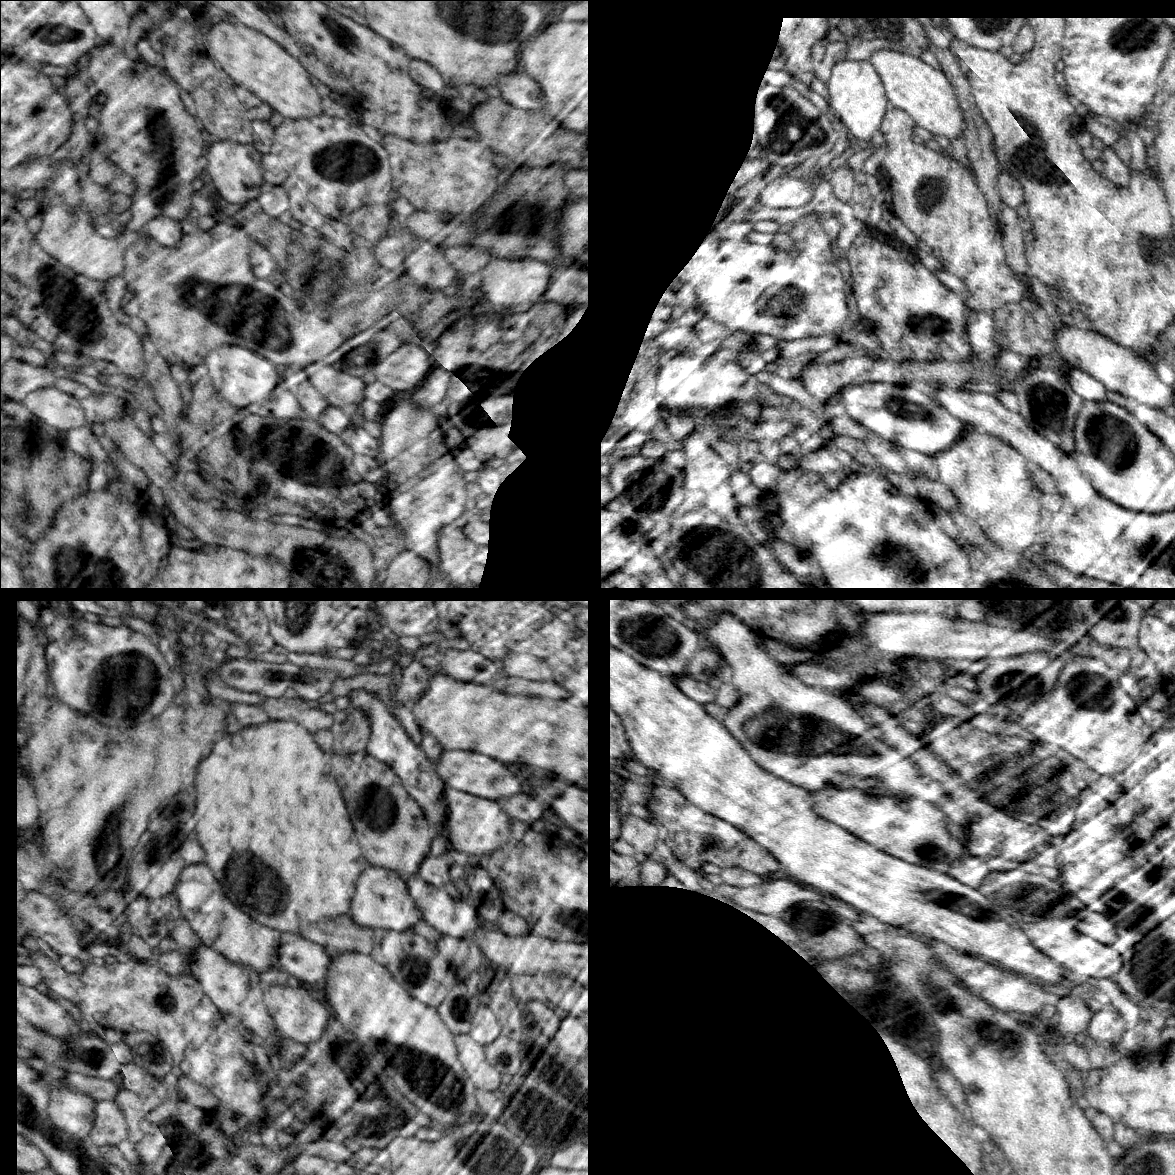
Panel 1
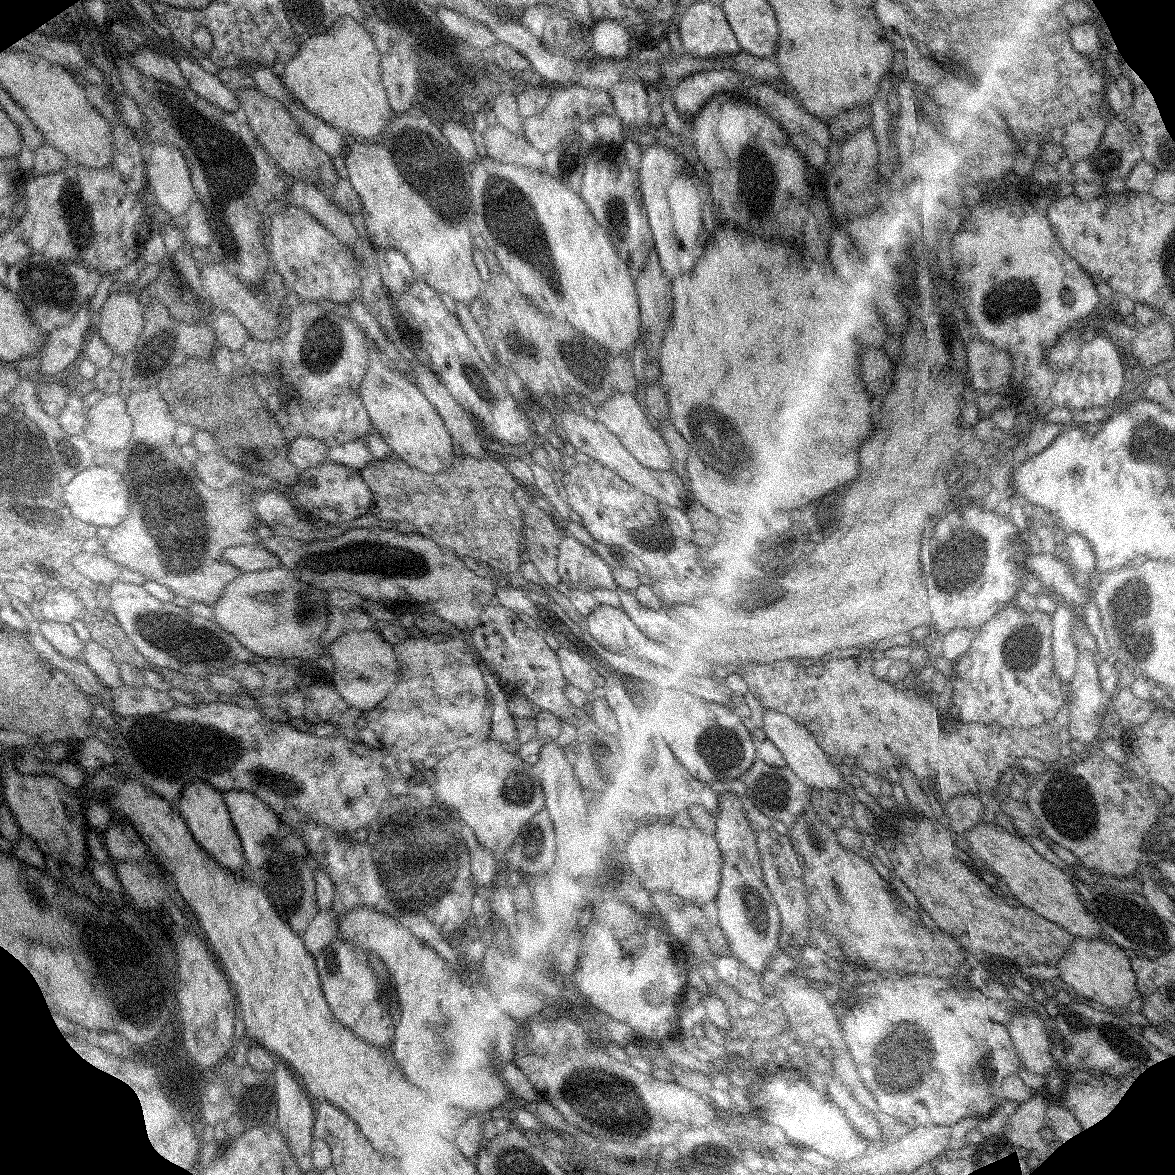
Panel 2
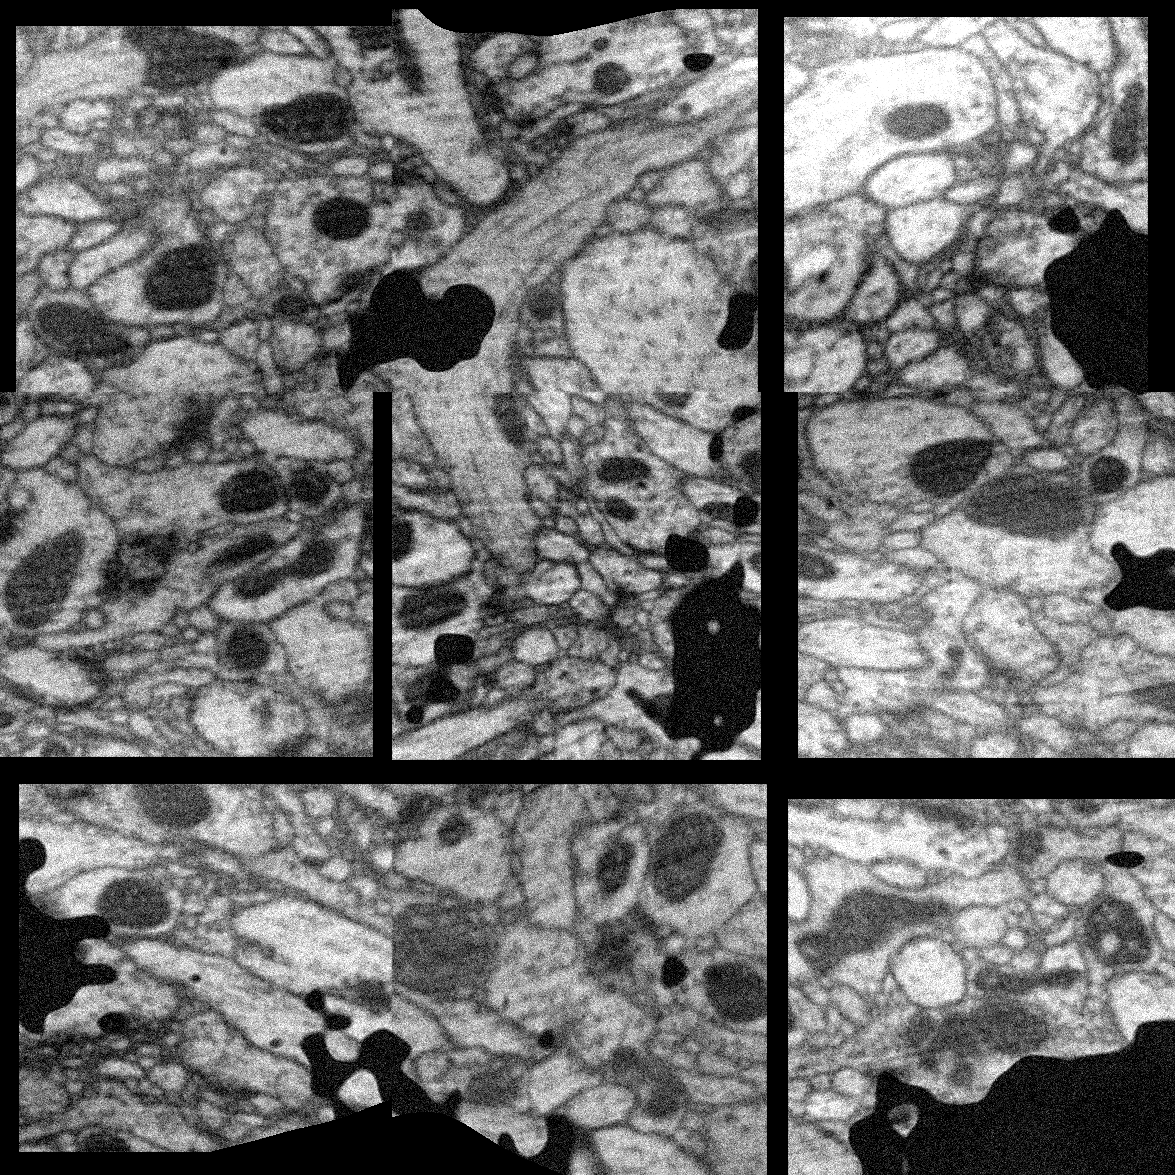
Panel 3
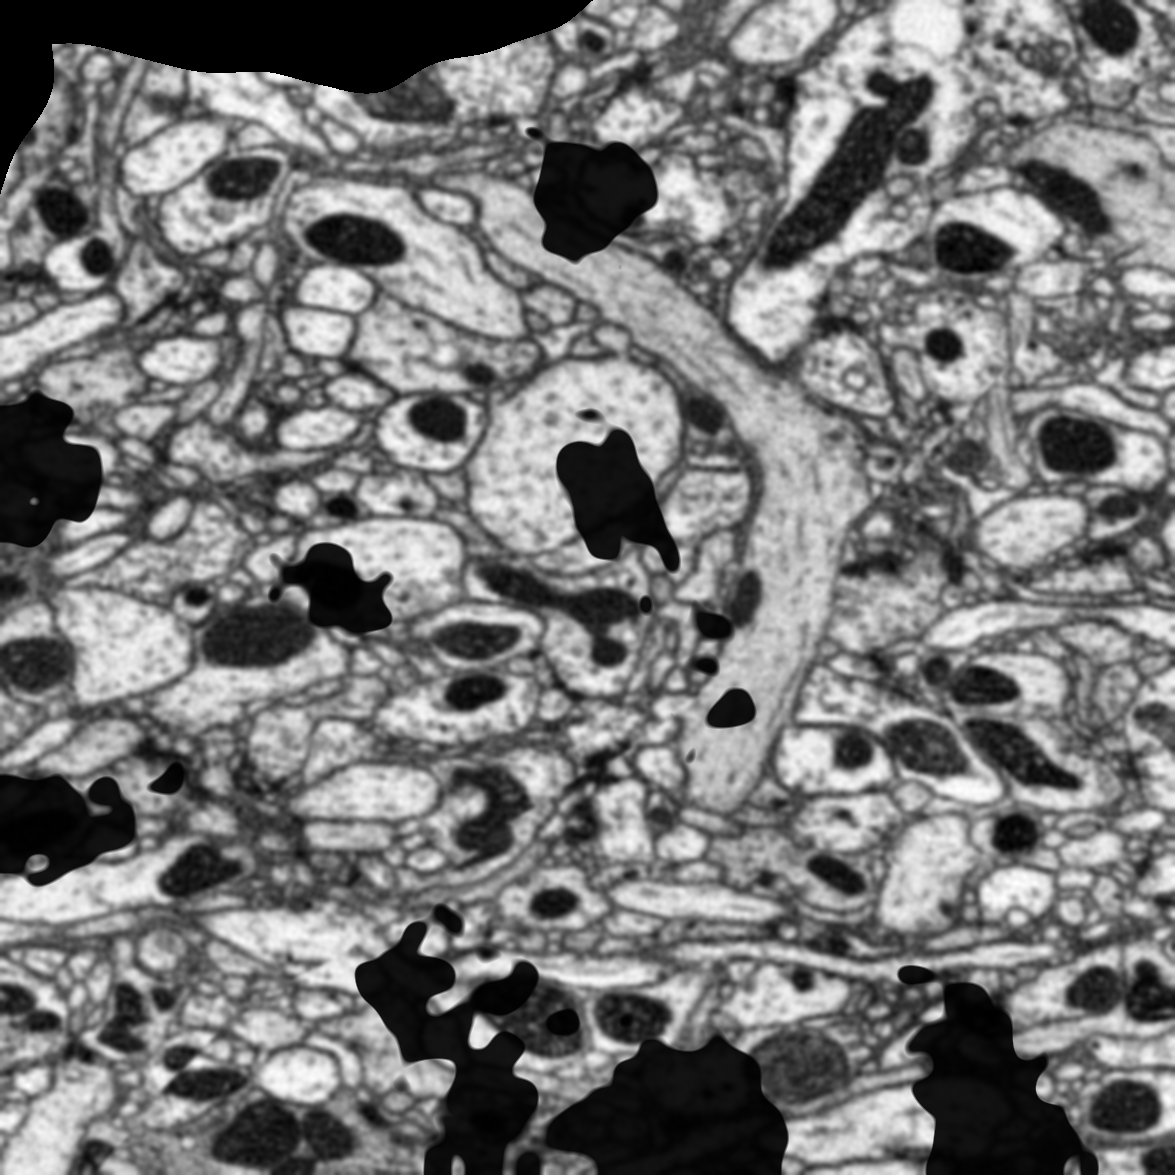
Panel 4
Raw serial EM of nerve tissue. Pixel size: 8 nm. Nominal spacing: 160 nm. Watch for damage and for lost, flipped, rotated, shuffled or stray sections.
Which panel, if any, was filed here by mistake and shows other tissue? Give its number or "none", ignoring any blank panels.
none

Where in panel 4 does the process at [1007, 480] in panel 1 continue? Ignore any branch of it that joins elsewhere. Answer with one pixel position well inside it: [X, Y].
[927, 863]

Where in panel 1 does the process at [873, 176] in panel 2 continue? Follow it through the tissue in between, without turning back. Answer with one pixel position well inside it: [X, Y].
[351, 729]

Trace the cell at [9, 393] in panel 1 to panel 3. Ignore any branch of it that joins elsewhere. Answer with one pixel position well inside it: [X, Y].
[798, 1091]

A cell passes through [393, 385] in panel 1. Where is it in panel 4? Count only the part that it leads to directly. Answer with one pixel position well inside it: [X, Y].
[161, 951]

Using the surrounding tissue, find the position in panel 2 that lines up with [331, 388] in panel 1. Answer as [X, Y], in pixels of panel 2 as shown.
[96, 417]

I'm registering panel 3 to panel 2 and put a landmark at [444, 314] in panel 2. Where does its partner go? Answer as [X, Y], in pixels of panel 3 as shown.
[900, 572]

